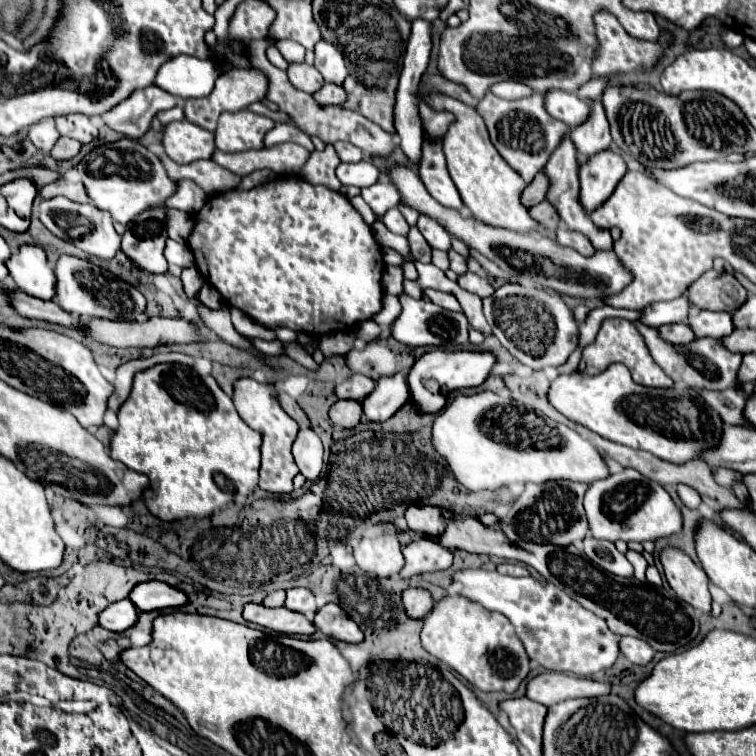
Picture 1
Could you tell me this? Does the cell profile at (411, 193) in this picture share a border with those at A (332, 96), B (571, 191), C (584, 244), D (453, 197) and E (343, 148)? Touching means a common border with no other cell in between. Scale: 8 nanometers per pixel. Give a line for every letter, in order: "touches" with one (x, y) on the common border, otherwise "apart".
A: apart
B: touches (603, 249)
C: touches (572, 248)
D: touches (436, 199)
E: apart

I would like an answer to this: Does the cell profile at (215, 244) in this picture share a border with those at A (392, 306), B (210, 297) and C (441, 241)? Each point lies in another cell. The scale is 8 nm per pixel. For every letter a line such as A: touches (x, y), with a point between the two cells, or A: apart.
A: touches (377, 313)
B: touches (217, 291)
C: apart

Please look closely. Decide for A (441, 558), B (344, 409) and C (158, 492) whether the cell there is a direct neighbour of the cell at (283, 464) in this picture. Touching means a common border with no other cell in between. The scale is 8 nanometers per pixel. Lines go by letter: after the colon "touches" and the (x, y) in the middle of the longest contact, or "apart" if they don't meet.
A: apart
B: apart
C: touches (253, 430)

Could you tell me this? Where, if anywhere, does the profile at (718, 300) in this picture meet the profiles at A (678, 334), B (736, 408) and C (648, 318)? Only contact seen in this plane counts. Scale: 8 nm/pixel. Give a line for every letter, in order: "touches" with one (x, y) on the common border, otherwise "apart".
A: apart
B: apart
C: touches (688, 301)

